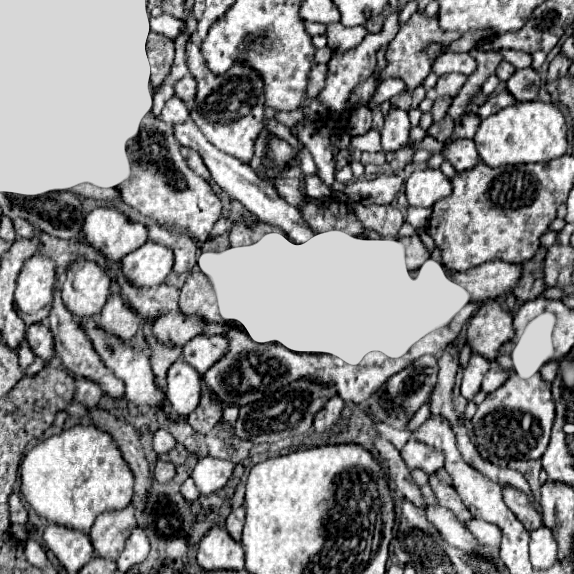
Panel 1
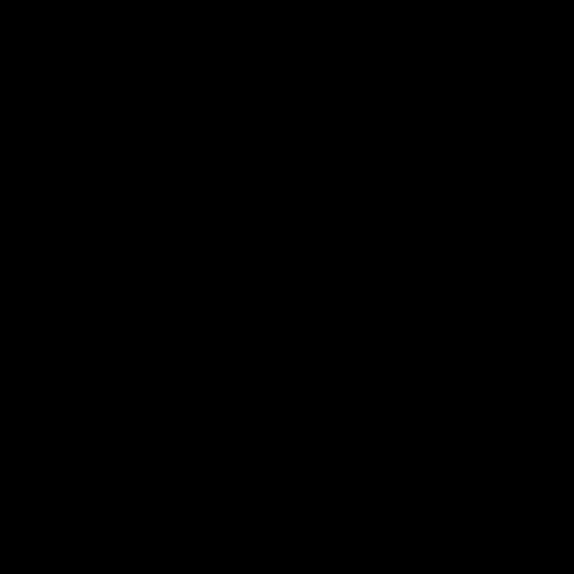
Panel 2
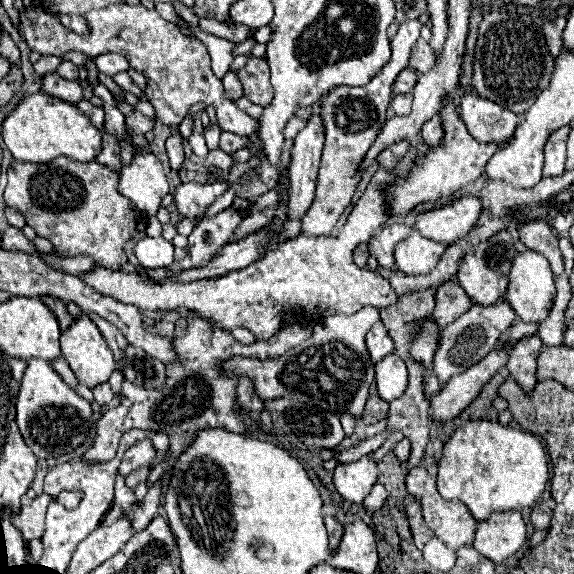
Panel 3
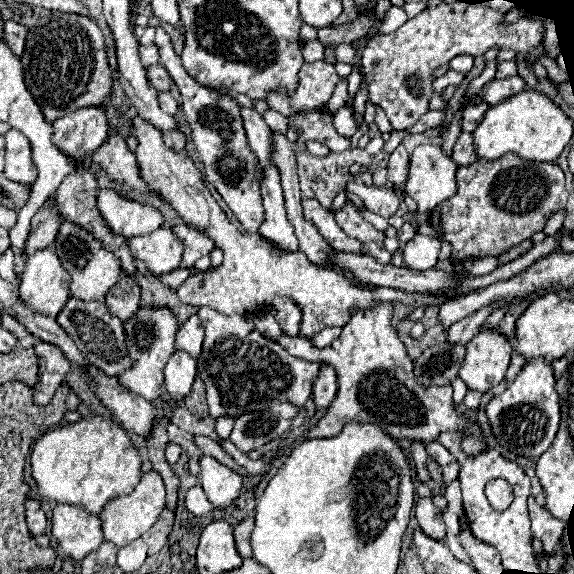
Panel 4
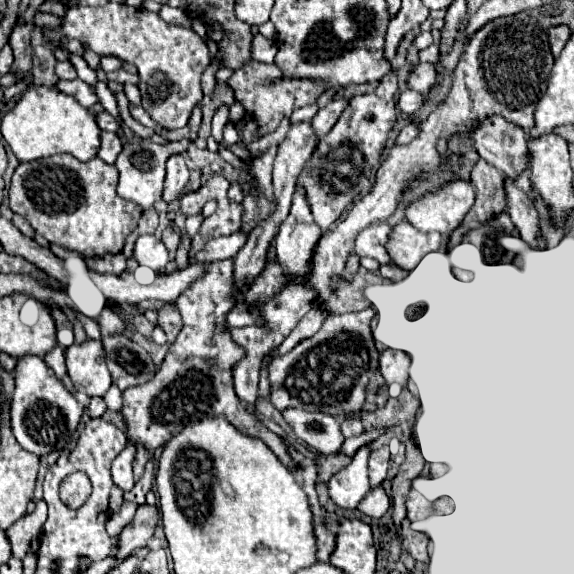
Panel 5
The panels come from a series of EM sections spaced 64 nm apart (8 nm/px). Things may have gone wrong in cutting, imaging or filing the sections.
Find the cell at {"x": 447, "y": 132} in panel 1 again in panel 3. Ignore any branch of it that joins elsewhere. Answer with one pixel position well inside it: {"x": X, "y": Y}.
{"x": 135, "y": 122}

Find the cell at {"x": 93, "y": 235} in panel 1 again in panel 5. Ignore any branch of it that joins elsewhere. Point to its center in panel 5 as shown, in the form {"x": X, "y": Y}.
{"x": 441, "y": 212}

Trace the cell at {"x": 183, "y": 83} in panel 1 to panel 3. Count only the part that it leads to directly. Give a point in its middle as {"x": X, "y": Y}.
{"x": 405, "y": 82}

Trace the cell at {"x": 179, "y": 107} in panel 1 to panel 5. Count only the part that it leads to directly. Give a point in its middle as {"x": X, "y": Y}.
{"x": 409, "y": 102}

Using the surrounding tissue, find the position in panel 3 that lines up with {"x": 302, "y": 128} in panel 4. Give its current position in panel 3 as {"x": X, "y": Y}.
{"x": 271, "y": 128}

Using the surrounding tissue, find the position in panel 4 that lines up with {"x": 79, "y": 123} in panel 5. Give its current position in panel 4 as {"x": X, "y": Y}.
{"x": 494, "y": 123}

